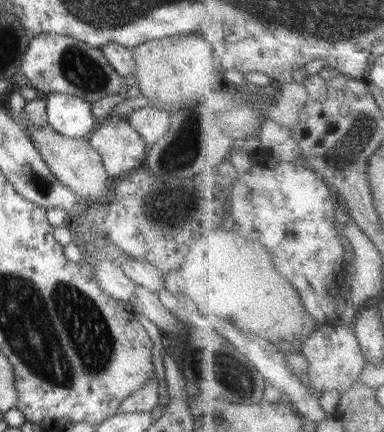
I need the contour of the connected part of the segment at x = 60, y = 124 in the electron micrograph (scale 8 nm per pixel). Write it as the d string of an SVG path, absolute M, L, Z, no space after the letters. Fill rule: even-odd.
M67 94L42 96L50 128L71 139L87 137L93 132L95 118L91 103Z

